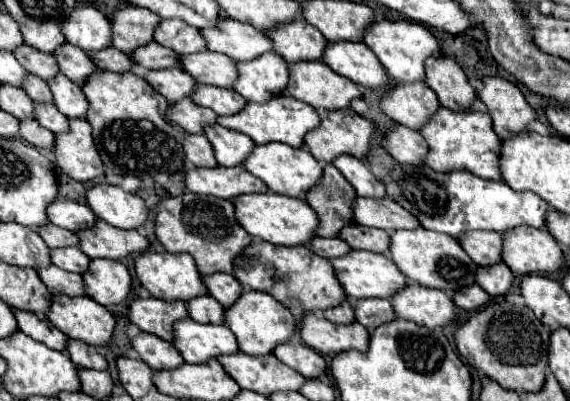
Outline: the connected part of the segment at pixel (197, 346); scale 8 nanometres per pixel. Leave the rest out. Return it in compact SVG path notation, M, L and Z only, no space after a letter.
M180 320L174 326L174 346L188 364L208 362L224 354L236 354L236 336L228 326L198 324L196 320Z

